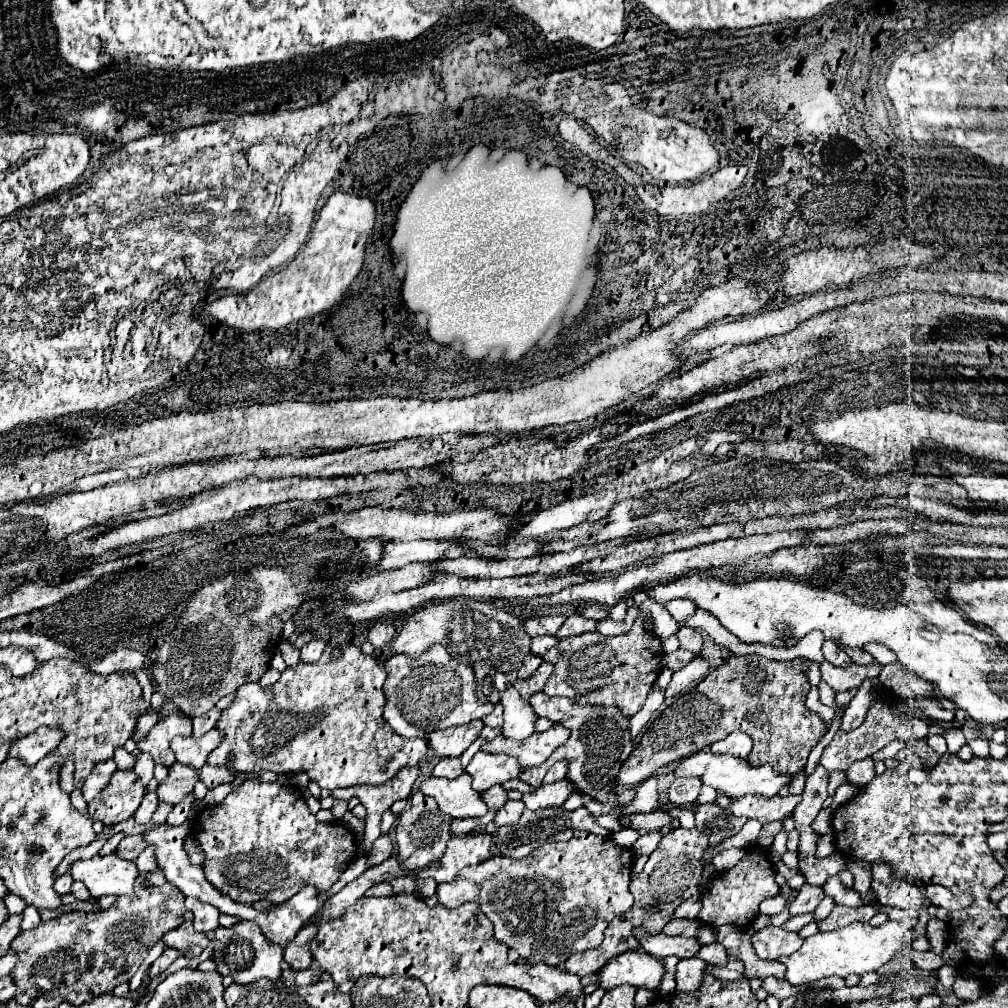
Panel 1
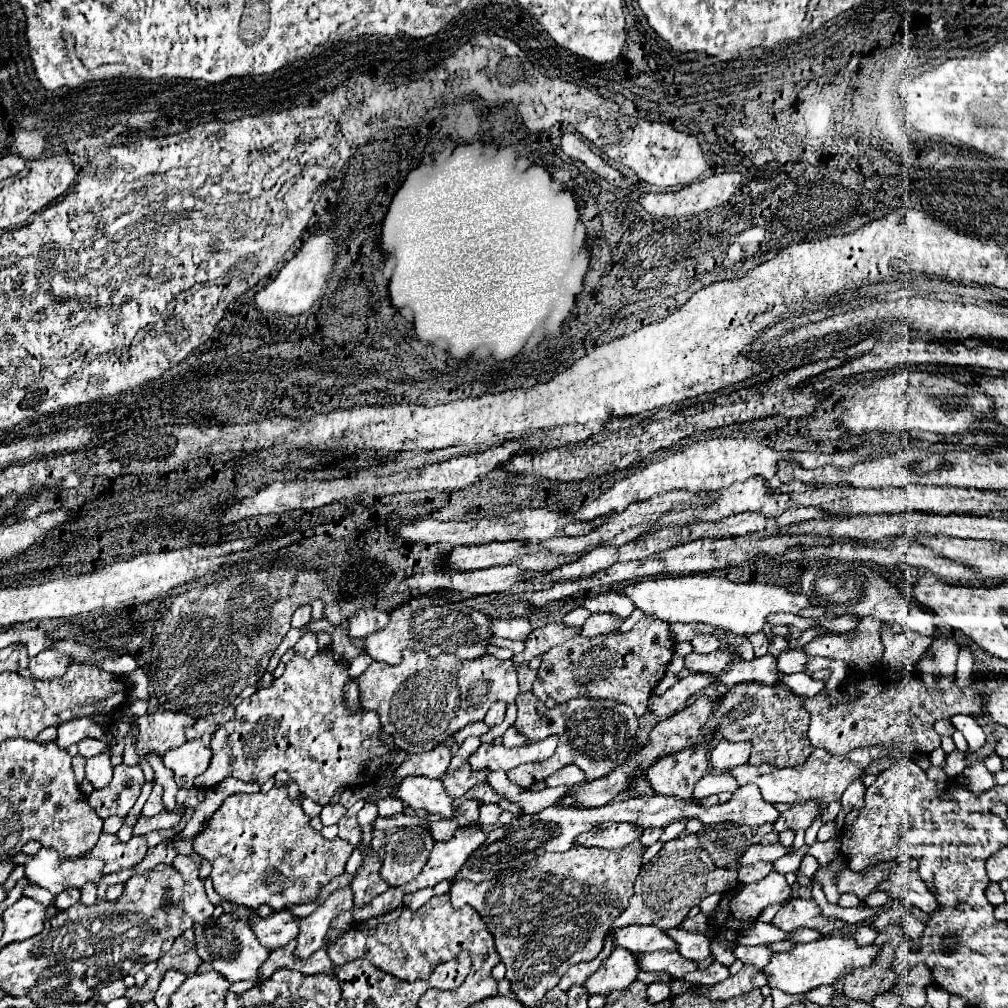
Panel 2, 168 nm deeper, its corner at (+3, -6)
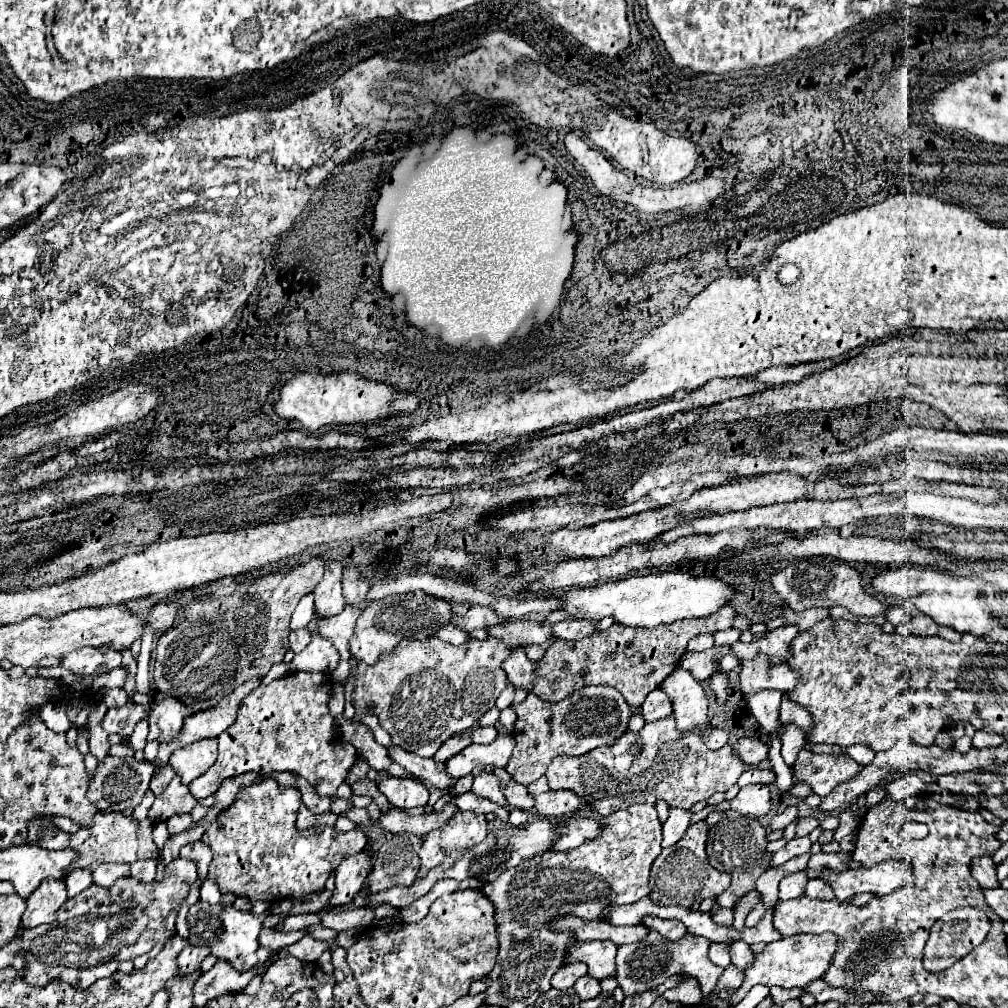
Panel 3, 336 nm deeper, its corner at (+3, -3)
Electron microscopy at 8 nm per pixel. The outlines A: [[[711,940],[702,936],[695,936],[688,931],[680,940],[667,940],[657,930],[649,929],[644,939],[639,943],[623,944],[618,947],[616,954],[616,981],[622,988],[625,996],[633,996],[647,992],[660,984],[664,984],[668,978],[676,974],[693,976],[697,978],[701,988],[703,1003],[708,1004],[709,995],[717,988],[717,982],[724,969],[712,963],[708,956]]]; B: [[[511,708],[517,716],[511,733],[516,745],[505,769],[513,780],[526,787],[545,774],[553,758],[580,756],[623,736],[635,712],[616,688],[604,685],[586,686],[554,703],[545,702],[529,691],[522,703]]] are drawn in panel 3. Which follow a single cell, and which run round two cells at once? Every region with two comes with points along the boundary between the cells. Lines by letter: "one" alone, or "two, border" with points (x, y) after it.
A: one
B: one

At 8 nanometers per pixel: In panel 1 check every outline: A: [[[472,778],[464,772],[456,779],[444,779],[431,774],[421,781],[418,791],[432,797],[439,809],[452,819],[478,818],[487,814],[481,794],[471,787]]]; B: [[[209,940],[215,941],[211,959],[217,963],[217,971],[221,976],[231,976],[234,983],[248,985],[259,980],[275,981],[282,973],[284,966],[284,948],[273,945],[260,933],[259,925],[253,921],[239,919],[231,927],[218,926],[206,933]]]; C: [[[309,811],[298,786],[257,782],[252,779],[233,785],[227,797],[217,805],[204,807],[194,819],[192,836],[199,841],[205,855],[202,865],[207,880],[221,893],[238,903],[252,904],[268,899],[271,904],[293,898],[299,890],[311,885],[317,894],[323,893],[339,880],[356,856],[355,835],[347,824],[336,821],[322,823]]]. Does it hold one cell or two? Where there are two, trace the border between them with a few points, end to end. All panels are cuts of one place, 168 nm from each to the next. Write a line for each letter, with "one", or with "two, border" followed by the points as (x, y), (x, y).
A: one
B: one
C: one

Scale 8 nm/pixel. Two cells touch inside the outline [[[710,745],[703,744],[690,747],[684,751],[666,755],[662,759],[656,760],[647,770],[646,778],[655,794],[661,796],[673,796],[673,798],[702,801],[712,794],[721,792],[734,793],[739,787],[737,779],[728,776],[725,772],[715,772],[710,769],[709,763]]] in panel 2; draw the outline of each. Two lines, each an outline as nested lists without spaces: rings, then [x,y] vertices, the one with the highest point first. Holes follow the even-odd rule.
[[[708,744],[697,745],[656,760],[646,774],[655,794],[691,802],[695,783],[711,771],[709,750]]]
[[[710,771],[695,783],[692,788],[693,800],[702,801],[704,798],[712,794],[719,794],[721,792],[734,793],[739,787],[737,786],[737,779],[728,776],[725,772]]]

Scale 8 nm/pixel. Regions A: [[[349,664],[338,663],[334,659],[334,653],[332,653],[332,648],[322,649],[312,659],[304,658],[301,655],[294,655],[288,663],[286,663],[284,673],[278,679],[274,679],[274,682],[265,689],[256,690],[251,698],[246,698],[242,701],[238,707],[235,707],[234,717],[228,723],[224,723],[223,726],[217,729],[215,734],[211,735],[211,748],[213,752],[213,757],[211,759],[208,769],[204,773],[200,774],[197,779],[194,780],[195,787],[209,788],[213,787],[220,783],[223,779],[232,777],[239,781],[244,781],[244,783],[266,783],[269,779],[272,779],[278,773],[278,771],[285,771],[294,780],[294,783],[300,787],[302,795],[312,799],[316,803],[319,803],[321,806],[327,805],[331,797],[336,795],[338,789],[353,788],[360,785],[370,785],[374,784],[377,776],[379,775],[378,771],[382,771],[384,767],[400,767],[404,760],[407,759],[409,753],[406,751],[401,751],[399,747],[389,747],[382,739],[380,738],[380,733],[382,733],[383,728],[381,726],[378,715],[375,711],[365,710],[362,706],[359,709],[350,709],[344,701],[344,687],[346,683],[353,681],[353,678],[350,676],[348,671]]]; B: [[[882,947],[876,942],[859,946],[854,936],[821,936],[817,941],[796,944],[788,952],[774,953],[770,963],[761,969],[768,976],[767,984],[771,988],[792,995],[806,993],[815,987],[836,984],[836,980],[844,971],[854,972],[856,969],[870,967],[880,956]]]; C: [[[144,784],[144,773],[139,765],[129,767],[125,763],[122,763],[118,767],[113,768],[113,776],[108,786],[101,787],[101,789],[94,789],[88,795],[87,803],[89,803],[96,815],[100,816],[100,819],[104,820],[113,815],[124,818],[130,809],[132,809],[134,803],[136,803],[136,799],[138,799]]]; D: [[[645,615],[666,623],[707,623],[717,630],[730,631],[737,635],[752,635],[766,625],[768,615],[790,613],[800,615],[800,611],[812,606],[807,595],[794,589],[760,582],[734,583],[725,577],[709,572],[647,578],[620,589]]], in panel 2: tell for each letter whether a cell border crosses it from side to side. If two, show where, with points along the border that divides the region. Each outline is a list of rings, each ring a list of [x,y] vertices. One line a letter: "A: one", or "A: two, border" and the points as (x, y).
A: one
B: one
C: one
D: one

